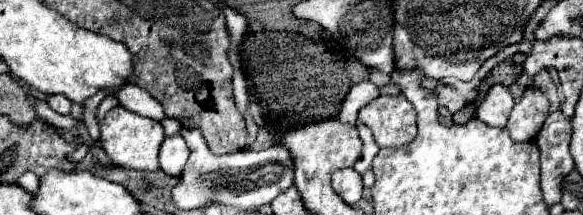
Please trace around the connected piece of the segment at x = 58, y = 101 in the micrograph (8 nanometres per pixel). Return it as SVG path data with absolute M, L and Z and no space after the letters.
M52 95L48 97L48 105L60 113L60 115L70 115L70 109L72 109L72 103L68 99L64 99L64 95Z

